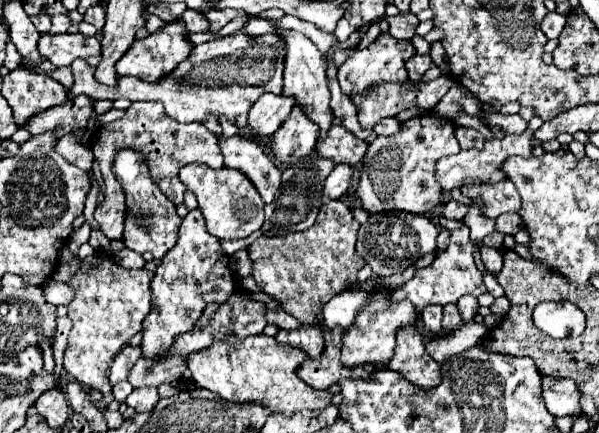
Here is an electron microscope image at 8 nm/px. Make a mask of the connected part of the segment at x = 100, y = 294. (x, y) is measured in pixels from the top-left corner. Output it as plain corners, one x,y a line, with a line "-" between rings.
99,251
99,253
91,255
91,257
83,259
77,275
69,281
71,289
75,291
75,299
69,303
69,319
73,321
73,329
69,333
69,345
65,349
63,365
65,365
65,371
73,379
77,379
81,385
97,389
103,395
105,405
109,405
113,401
111,383
107,379
107,371
111,367
111,361
127,345
127,341
135,333
141,331
141,321
145,319
145,315
151,309
151,287
149,287
151,279
153,279
153,271
147,271
147,269
125,271
113,259
109,259
107,253

